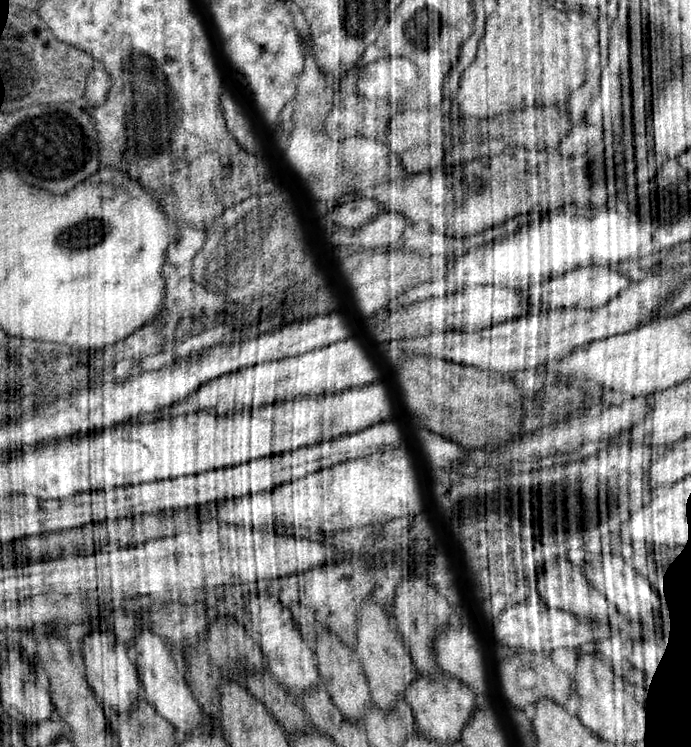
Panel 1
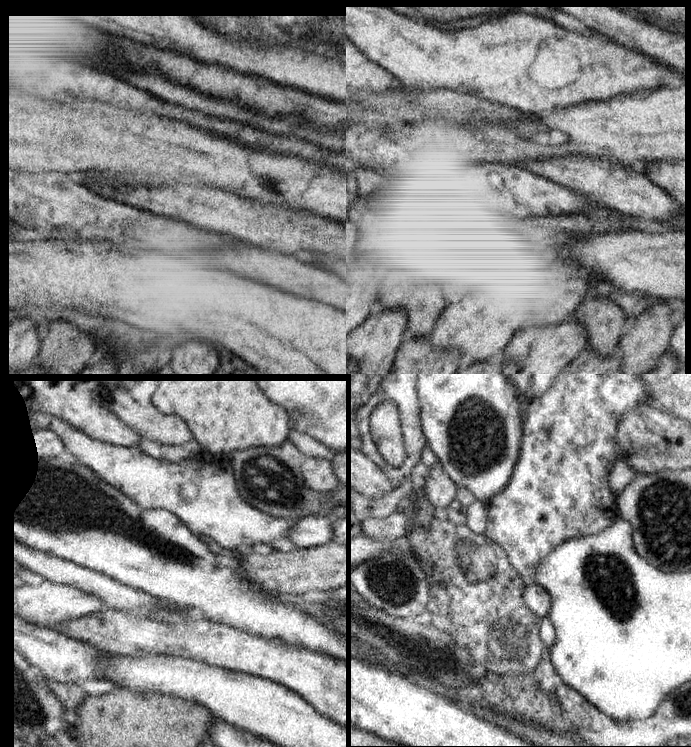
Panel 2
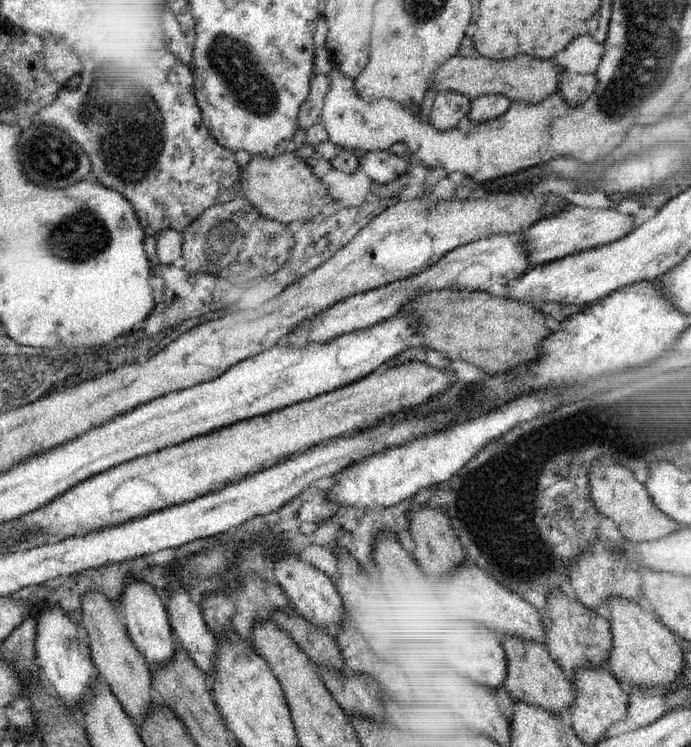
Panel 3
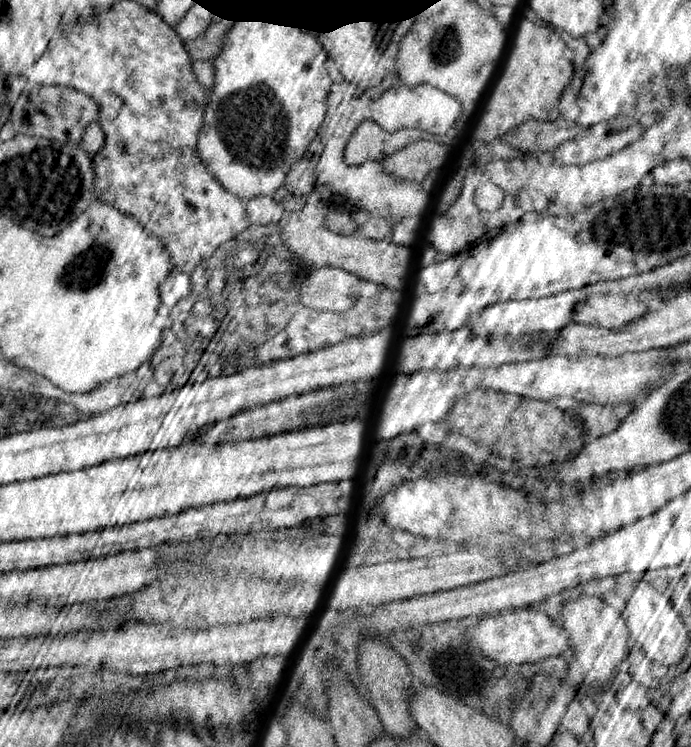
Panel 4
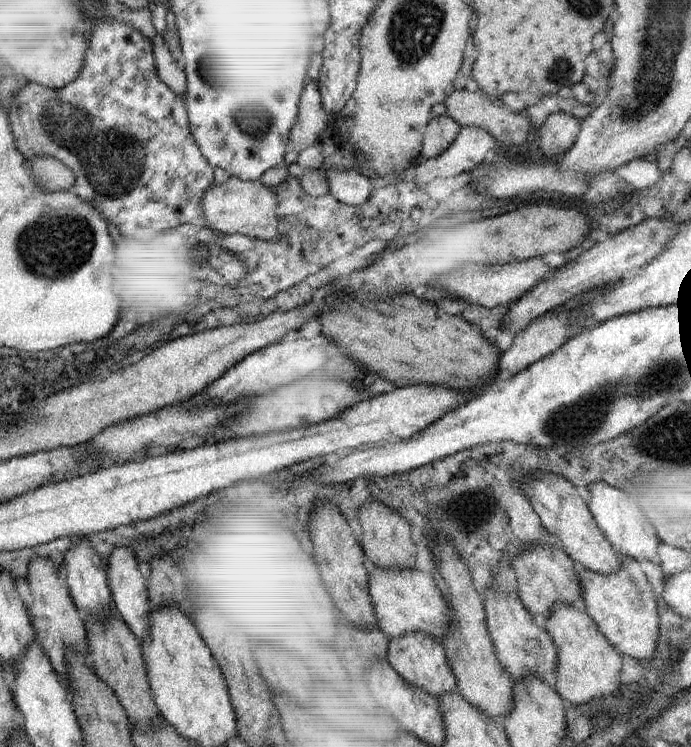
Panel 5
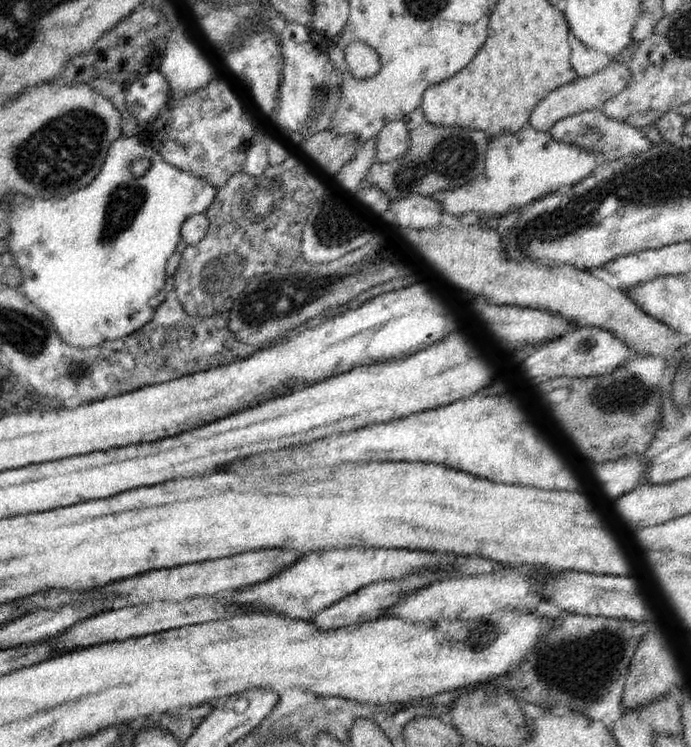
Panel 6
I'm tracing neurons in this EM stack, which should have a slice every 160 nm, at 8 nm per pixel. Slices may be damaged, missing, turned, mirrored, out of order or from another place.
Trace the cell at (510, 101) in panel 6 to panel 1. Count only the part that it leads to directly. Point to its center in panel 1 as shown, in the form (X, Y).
(531, 58)

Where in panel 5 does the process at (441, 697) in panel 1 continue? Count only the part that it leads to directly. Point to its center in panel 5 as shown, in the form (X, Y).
(419, 657)

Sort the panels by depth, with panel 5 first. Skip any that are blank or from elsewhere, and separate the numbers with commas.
5, 3, 1, 4, 2, 6

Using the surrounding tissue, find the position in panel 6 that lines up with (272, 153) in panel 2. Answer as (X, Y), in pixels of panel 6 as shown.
(86, 520)

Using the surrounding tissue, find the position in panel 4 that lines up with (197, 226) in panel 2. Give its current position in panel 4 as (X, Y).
(144, 636)

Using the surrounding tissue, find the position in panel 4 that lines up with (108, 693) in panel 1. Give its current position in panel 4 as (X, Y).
(111, 734)

